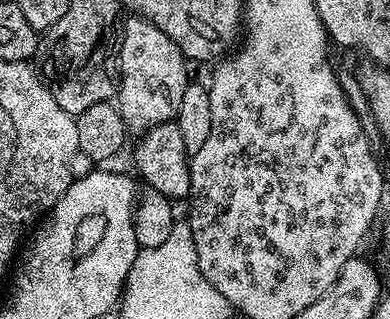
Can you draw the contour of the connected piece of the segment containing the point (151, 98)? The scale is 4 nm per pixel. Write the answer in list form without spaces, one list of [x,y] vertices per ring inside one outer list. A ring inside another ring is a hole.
[[[140,16],[126,17],[119,30],[119,65],[121,81],[115,105],[123,116],[126,131],[133,133],[134,130],[134,135],[140,136],[159,124],[176,119],[191,75],[187,60],[179,52],[175,40],[170,40],[160,28],[155,28],[151,20]]]

